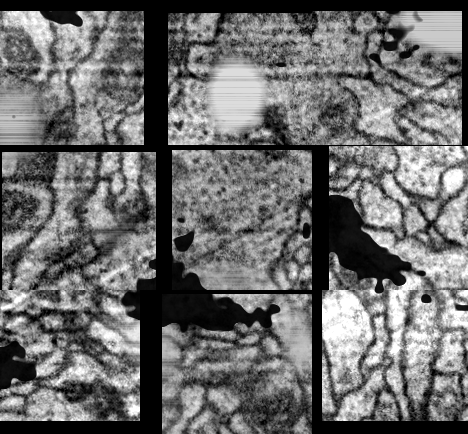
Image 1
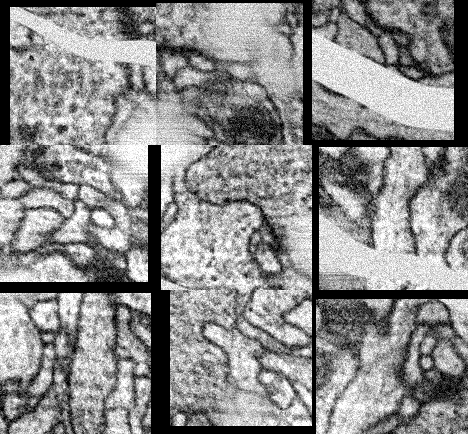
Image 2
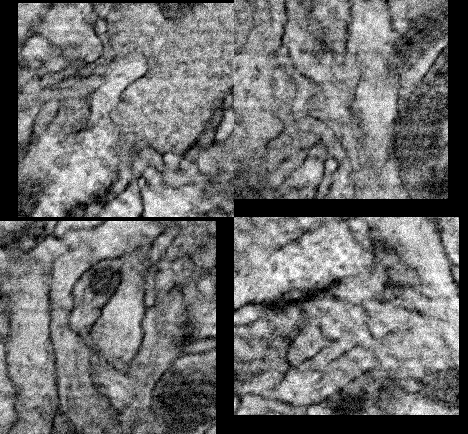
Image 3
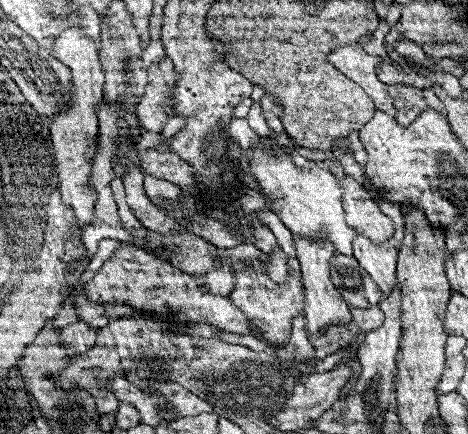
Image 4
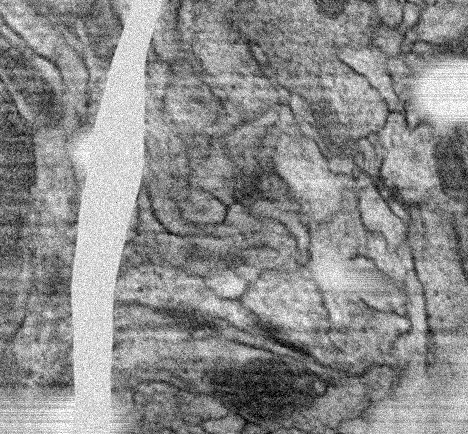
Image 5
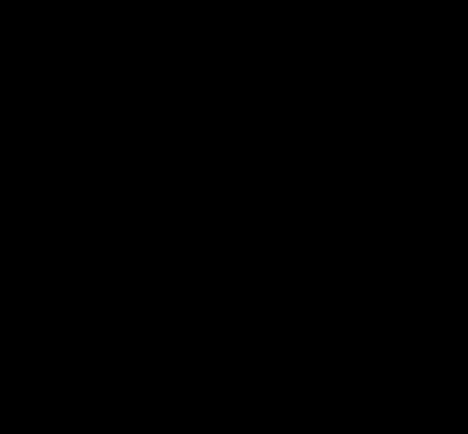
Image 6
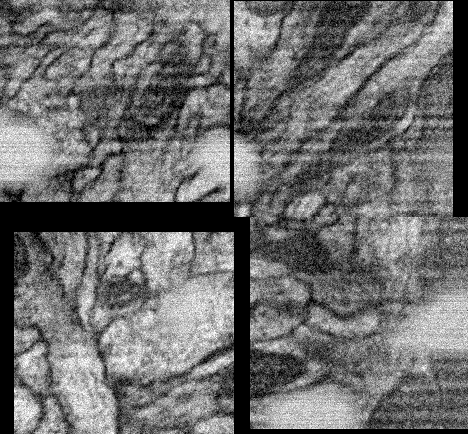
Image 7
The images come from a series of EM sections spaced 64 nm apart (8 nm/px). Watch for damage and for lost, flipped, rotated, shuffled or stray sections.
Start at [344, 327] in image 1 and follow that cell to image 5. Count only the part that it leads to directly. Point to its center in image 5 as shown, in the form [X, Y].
[332, 252]

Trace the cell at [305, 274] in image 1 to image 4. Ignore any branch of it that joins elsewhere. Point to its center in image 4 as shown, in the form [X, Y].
[278, 264]

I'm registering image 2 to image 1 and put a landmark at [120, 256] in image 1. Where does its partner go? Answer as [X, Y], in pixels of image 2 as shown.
[428, 416]

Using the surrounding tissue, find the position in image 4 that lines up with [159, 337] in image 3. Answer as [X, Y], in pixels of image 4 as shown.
[290, 334]

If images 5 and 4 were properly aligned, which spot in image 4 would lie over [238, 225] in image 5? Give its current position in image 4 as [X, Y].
[215, 222]

